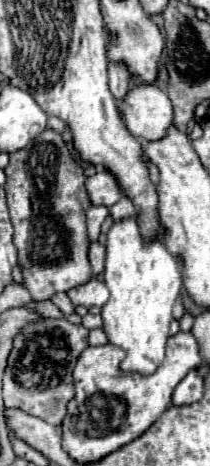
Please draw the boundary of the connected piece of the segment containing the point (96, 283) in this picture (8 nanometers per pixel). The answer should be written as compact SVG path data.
M91 279L87 285L79 285L67 291L67 295L71 297L73 305L83 305L83 307L93 307L93 305L105 305L109 299L107 287L103 281L99 279Z

